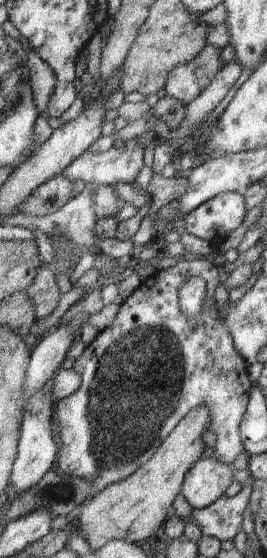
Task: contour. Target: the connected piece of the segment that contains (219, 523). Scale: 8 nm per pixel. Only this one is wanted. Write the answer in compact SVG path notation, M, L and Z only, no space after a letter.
M244 485L234 497L222 495L203 509L190 509L188 519L194 522L202 536L218 541L230 541L241 531L242 513L248 505L251 485Z

